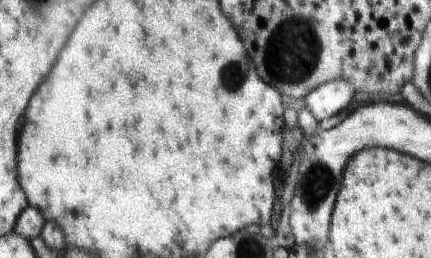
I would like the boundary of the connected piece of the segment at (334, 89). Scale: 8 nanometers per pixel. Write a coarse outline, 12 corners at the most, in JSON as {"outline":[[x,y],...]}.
{"outline":[[329,81],[305,97],[319,123],[349,106],[348,81]]}

